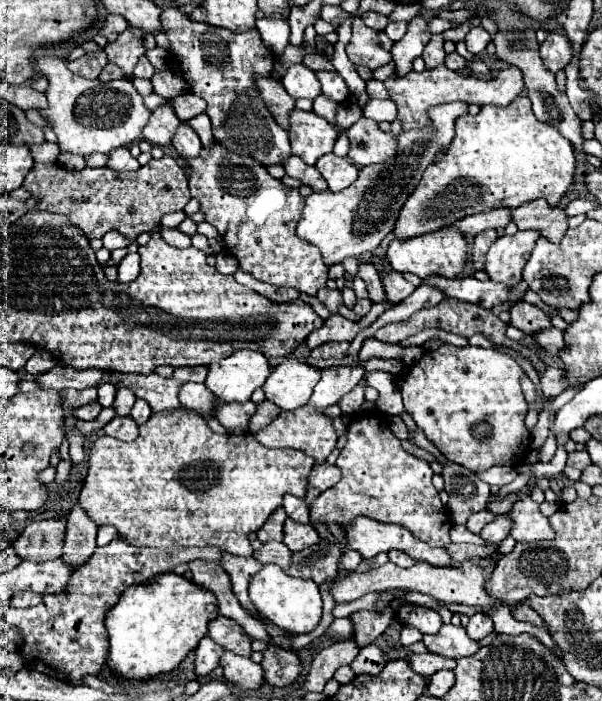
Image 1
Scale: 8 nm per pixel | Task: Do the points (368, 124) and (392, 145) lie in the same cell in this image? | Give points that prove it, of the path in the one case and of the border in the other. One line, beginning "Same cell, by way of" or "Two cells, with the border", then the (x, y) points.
Same cell, by way of (378, 137)

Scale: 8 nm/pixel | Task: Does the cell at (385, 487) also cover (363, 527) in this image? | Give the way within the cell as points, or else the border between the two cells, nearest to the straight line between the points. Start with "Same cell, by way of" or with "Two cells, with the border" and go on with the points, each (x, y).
Two cells, with the border (344, 529), (350, 528), (358, 517), (364, 516), (374, 521), (407, 527), (407, 530), (410, 530), (420, 541), (427, 543), (430, 547), (444, 547)

